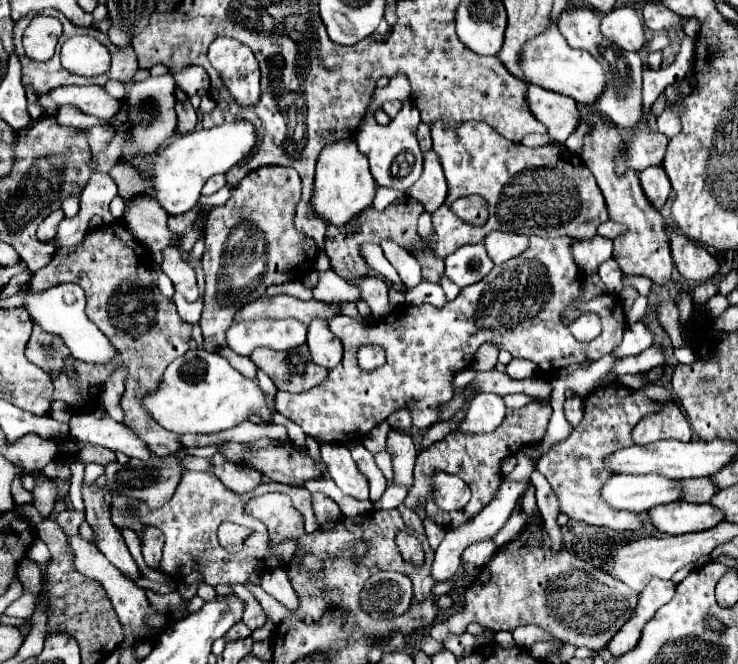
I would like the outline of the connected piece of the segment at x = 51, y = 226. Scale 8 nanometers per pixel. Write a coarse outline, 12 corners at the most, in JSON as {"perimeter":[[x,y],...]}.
{"perimeter":[[63,209],[49,215],[37,229],[37,234],[47,233],[50,242],[57,233],[57,225],[65,215]]}

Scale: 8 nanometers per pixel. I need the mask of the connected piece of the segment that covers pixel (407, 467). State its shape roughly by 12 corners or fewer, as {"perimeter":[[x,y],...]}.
{"perimeter":[[391,429],[387,453],[393,483],[411,487],[417,447],[403,431]]}

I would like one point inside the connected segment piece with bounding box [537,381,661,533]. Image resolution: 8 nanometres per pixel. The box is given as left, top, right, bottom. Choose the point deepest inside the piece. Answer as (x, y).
(575, 468)

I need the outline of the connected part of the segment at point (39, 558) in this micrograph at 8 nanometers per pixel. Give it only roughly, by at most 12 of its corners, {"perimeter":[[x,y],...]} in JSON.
{"perimeter":[[41,539],[29,547],[31,557],[47,575],[47,563],[51,563],[51,553]]}

